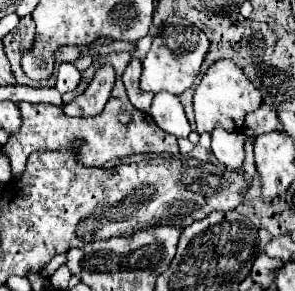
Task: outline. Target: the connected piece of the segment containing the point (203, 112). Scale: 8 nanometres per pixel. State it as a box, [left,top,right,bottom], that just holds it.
[193,60,263,132]

